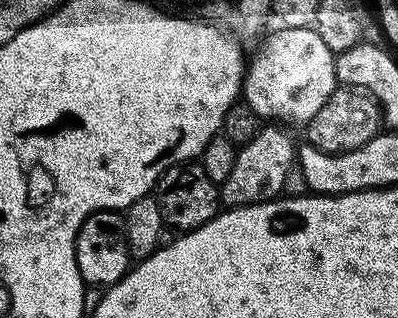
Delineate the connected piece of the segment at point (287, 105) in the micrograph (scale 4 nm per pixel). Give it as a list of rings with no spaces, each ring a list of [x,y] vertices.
[[[288,26],[277,29],[263,42],[254,58],[251,57],[243,74],[242,98],[263,121],[306,126],[338,88],[334,62],[336,56],[313,27]]]

